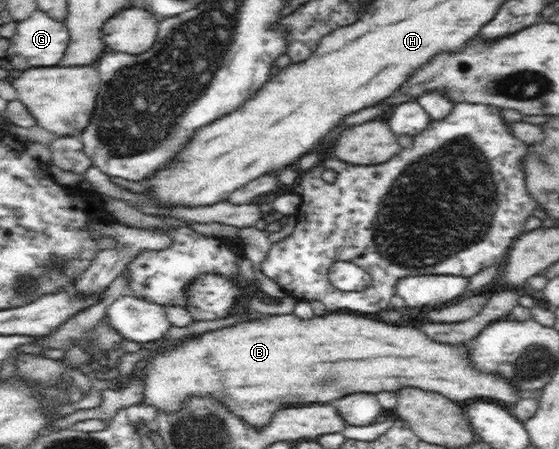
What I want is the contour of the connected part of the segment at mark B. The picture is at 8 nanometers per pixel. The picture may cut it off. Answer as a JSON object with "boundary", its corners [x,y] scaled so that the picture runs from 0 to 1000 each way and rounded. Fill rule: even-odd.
{"boundary":[[[592,697],[560,710],[488,702],[467,715],[438,715],[392,737],[370,737],[338,764],[311,759],[293,780],[261,795],[259,806],[259,880],[252,898],[272,902],[283,915],[313,915],[306,906],[317,898],[317,880],[331,880],[331,871],[374,871],[381,884],[395,880],[406,902],[424,898],[424,915],[431,915],[431,924],[438,924],[445,944],[456,951],[476,949],[503,906],[585,900],[628,878],[707,875],[725,862],[771,871],[807,893],[871,884],[918,902],[934,884],[927,880],[923,862],[911,862],[911,853],[889,853],[889,844],[853,844],[853,835],[846,835],[846,826],[839,826],[839,817],[818,800],[818,773],[810,768],[778,764],[742,728],[707,728],[621,697]]]}

